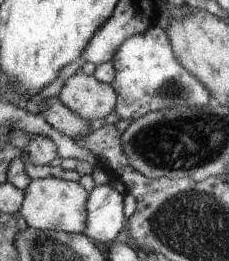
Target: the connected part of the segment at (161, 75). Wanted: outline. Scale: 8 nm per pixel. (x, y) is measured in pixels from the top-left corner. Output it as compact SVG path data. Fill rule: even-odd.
M157 23L149 26L144 33L124 39L111 62L115 69L112 89L118 95L114 112L129 123L156 110L174 106L206 107L213 101L208 89L196 76L176 61L166 30Z

